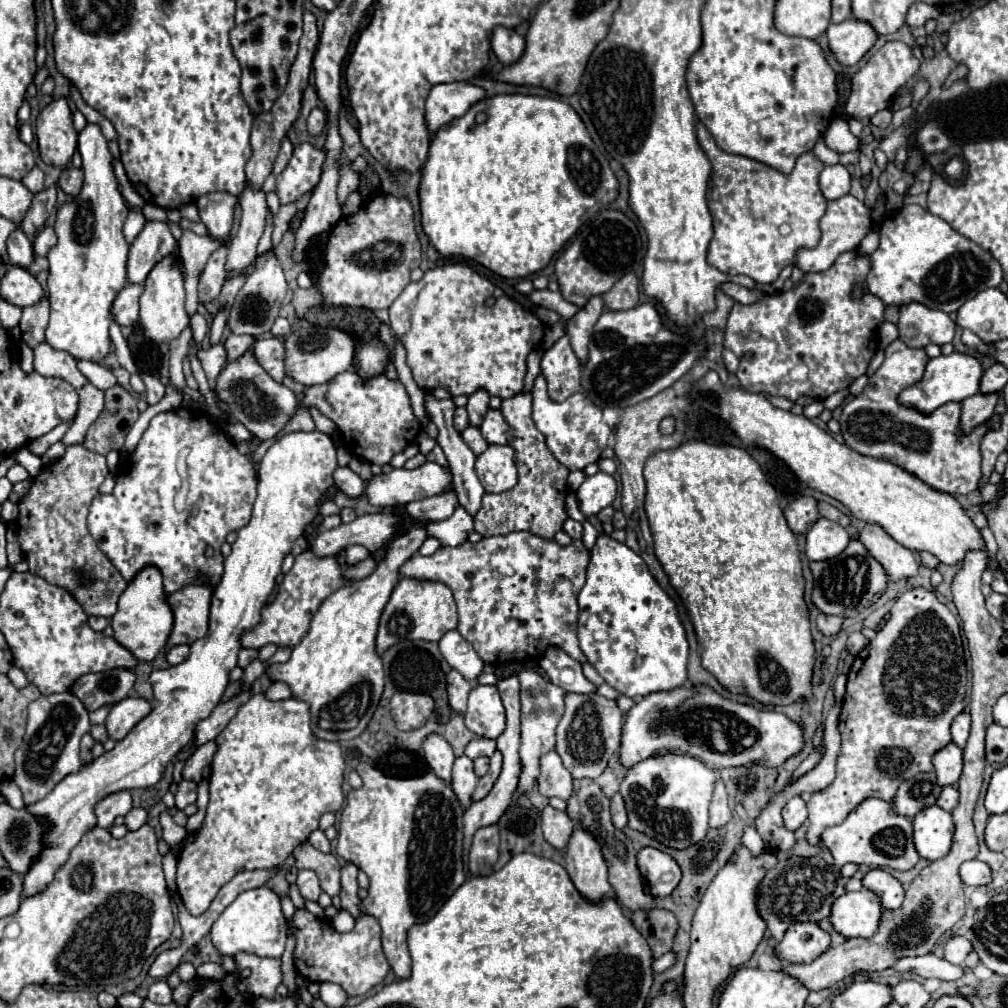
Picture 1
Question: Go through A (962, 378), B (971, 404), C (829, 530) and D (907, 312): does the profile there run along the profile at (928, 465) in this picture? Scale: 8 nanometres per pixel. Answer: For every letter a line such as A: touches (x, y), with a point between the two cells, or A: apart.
A: touches (916, 410)
B: touches (974, 428)
C: apart
D: touches (908, 345)

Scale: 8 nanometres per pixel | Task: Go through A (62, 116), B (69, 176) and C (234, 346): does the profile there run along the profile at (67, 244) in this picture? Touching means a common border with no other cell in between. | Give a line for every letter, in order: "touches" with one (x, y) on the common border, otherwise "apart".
A: touches (77, 142)
B: touches (82, 182)
C: apart

